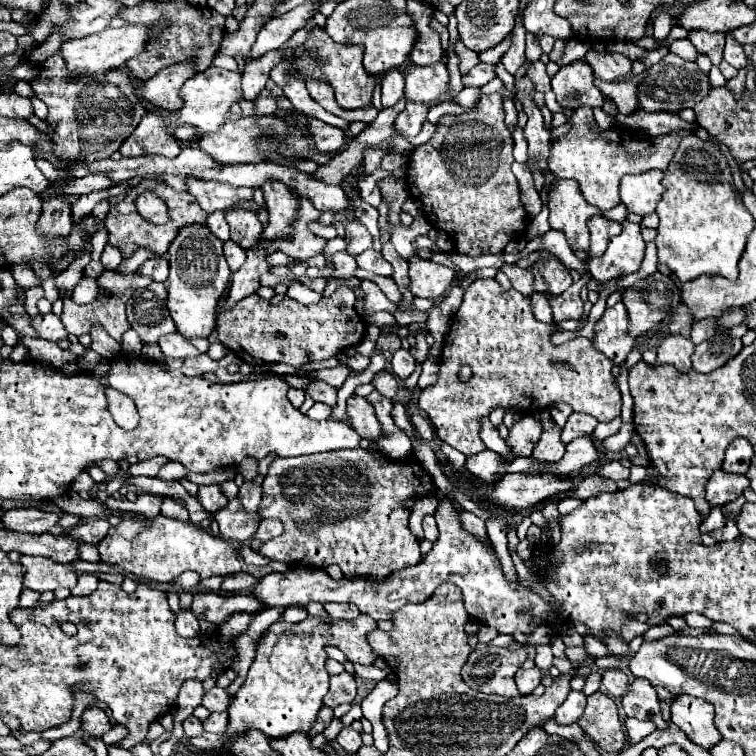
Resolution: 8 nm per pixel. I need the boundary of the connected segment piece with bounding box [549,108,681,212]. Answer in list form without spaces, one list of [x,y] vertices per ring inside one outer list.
[[[577,108],[575,114],[569,118],[571,132],[565,136],[555,138],[549,158],[551,172],[561,180],[577,180],[583,198],[599,208],[601,212],[611,210],[619,204],[619,180],[625,174],[643,174],[647,170],[665,170],[673,160],[673,154],[679,146],[679,136],[643,136],[643,138],[623,138],[617,136],[615,130],[603,130],[595,134],[589,128],[593,122],[591,108]]]

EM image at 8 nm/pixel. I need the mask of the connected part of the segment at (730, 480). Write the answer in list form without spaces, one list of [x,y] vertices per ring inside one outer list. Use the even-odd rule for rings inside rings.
[[[717,470],[705,486],[707,502],[711,508],[717,508],[717,506],[721,508],[721,506],[737,500],[747,486],[749,486],[747,476],[729,476],[727,472]]]

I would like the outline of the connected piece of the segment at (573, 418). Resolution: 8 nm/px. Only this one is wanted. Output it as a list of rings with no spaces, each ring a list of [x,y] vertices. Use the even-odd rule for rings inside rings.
[[[573,412],[561,432],[561,442],[563,444],[569,444],[571,440],[579,438],[579,436],[585,436],[585,434],[591,434],[597,426],[597,420],[593,420],[593,416],[589,414],[577,414]]]

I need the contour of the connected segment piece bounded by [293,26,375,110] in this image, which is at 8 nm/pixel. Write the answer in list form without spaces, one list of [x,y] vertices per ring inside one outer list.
[[[315,26],[309,32],[307,42],[303,44],[305,52],[295,58],[293,70],[301,74],[301,80],[323,80],[327,82],[333,92],[339,96],[339,106],[345,110],[355,110],[371,104],[371,94],[375,86],[375,78],[365,72],[361,60],[363,60],[363,46],[357,44],[337,44],[331,40],[331,36],[325,32],[325,28]]]

